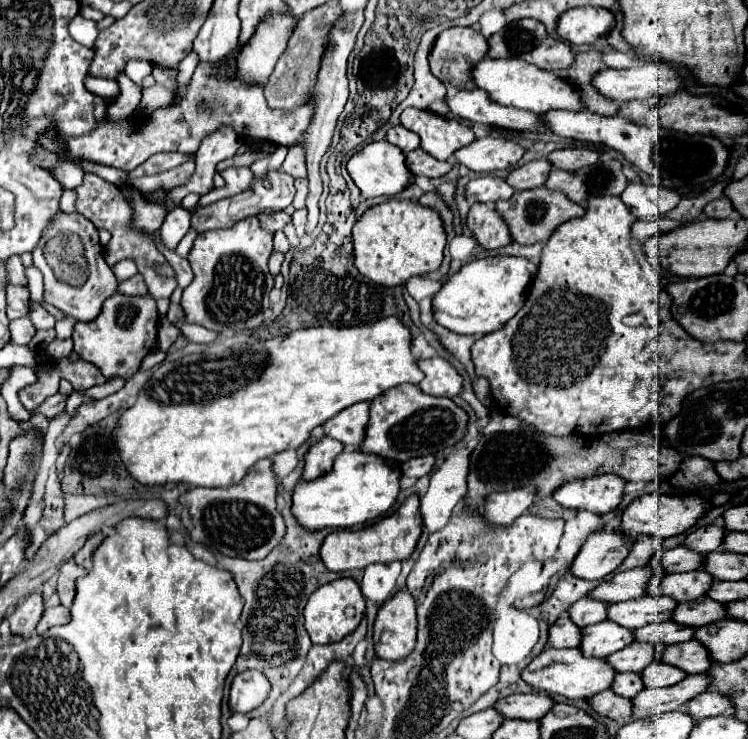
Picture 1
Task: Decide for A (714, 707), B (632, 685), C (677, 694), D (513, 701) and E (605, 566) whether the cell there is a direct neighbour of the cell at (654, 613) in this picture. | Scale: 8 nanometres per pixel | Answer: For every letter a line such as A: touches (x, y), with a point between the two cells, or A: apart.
A: apart
B: apart
C: apart
D: apart
E: apart

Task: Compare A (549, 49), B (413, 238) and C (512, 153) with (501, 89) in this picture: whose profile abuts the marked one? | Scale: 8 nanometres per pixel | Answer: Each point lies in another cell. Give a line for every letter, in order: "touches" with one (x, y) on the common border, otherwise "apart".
A: touches (525, 61)
B: apart
C: apart

